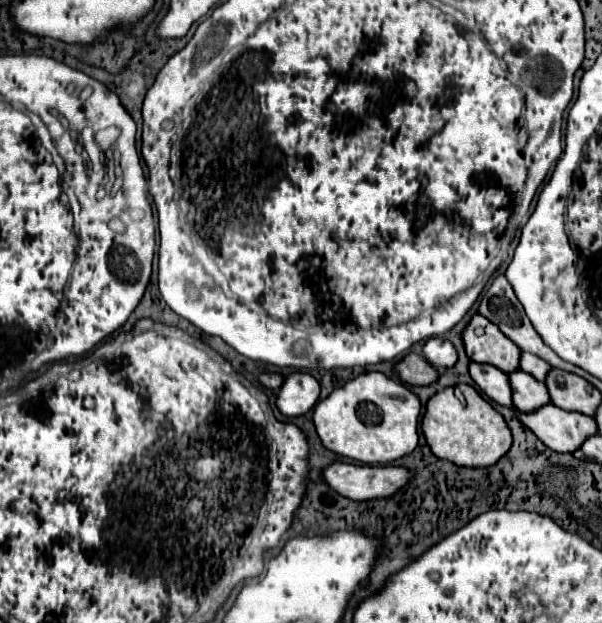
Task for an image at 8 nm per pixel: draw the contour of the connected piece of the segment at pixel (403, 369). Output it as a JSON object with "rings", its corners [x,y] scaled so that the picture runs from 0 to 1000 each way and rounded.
{"rings":[[[676,568],[659,584],[659,600],[669,613],[693,616],[693,620],[719,616],[729,607],[726,591],[719,584],[713,584],[699,568]]]}

